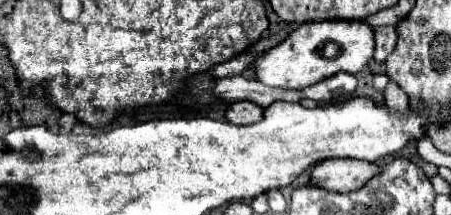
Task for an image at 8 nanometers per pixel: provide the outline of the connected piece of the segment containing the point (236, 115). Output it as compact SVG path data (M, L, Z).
M236 101L228 107L226 111L226 121L234 123L234 125L250 125L250 123L258 123L258 119L262 119L262 107L252 103L252 101Z

